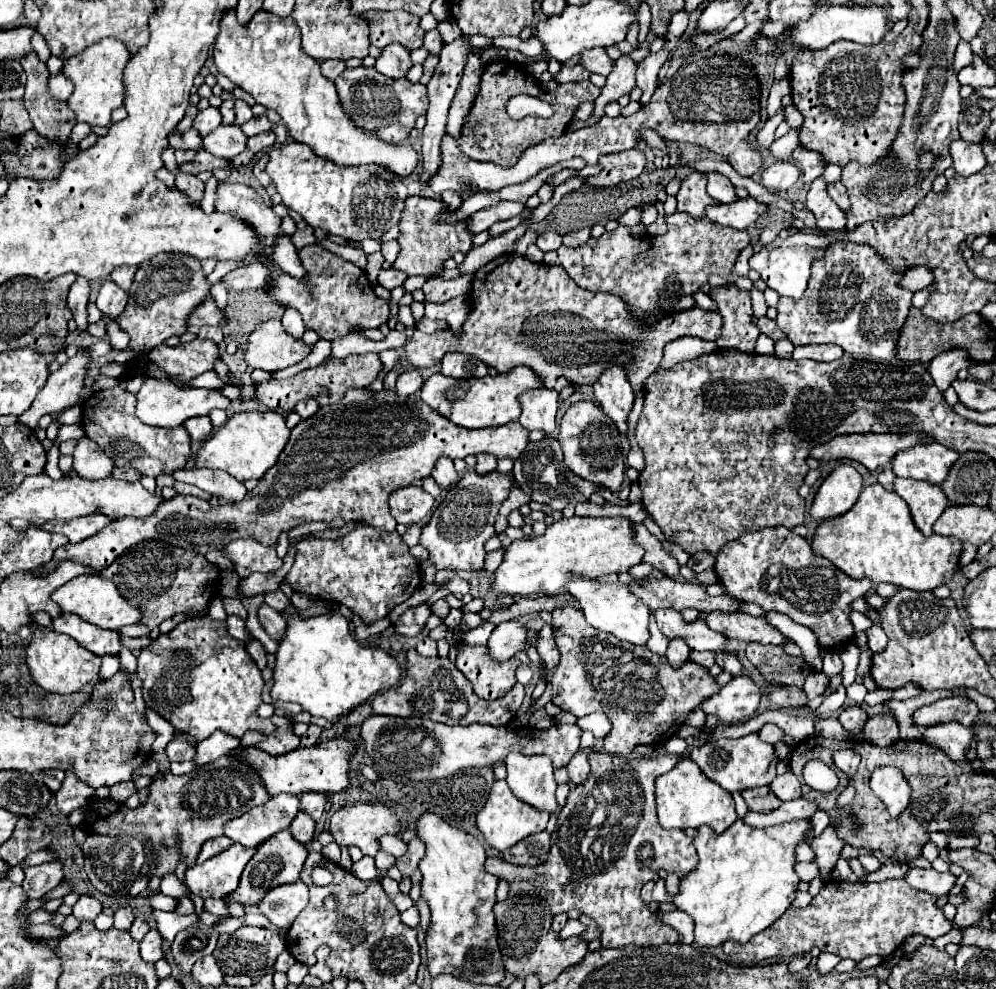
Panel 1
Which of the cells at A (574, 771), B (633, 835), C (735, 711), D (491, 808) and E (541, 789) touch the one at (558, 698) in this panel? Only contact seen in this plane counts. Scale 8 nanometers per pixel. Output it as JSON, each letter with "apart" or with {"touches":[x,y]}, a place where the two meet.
{"A":"apart","B":{"touches":[611,753]},"C":{"touches":[708,697]},"D":"apart","E":"apart"}

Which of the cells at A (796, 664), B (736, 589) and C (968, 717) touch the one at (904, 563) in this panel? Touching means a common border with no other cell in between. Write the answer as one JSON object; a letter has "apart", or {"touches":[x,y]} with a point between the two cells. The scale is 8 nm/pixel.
{"A":"apart","B":{"touches":[838,566]},"C":"apart"}

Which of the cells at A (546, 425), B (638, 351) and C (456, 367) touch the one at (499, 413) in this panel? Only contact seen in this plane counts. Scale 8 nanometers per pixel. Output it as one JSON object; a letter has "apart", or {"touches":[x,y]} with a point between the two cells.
{"A":{"touches":[524,392]},"B":{"touches":[529,368]},"C":{"touches":[462,378]}}

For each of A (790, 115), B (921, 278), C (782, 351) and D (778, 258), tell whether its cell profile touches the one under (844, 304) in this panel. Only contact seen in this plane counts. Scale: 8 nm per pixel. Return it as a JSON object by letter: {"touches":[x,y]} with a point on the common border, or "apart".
{"A":"apart","B":{"touches":[903,286]},"C":{"touches":[790,340]},"D":{"touches":[809,276]}}

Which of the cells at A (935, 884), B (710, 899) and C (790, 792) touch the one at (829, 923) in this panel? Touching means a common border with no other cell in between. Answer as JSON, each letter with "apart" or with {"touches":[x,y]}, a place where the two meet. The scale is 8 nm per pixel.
{"A":{"touches":[917,888]},"B":{"touches":[759,933]},"C":"apart"}

